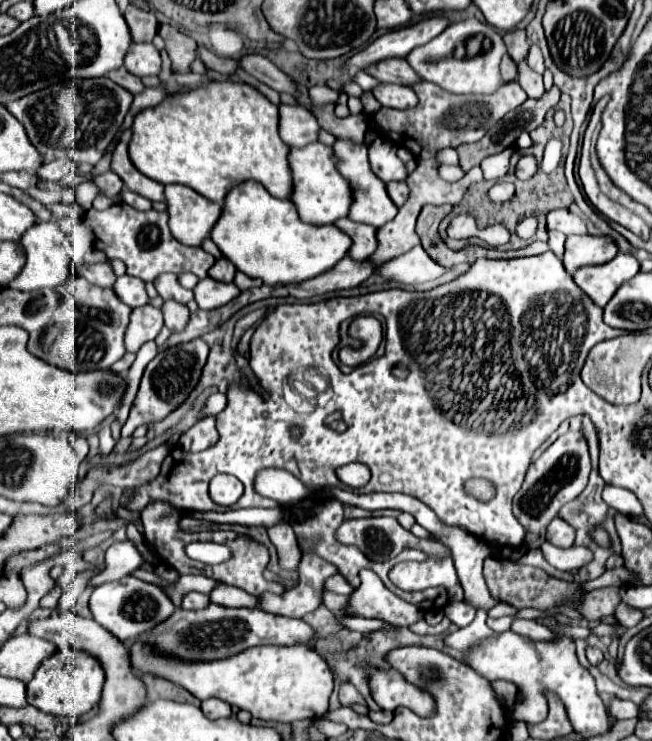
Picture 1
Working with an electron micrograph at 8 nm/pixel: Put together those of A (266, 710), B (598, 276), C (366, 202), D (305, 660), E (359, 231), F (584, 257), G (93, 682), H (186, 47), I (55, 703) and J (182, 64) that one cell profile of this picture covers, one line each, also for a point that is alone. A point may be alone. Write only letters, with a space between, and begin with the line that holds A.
A D
B
C
E
F
G I
H J

